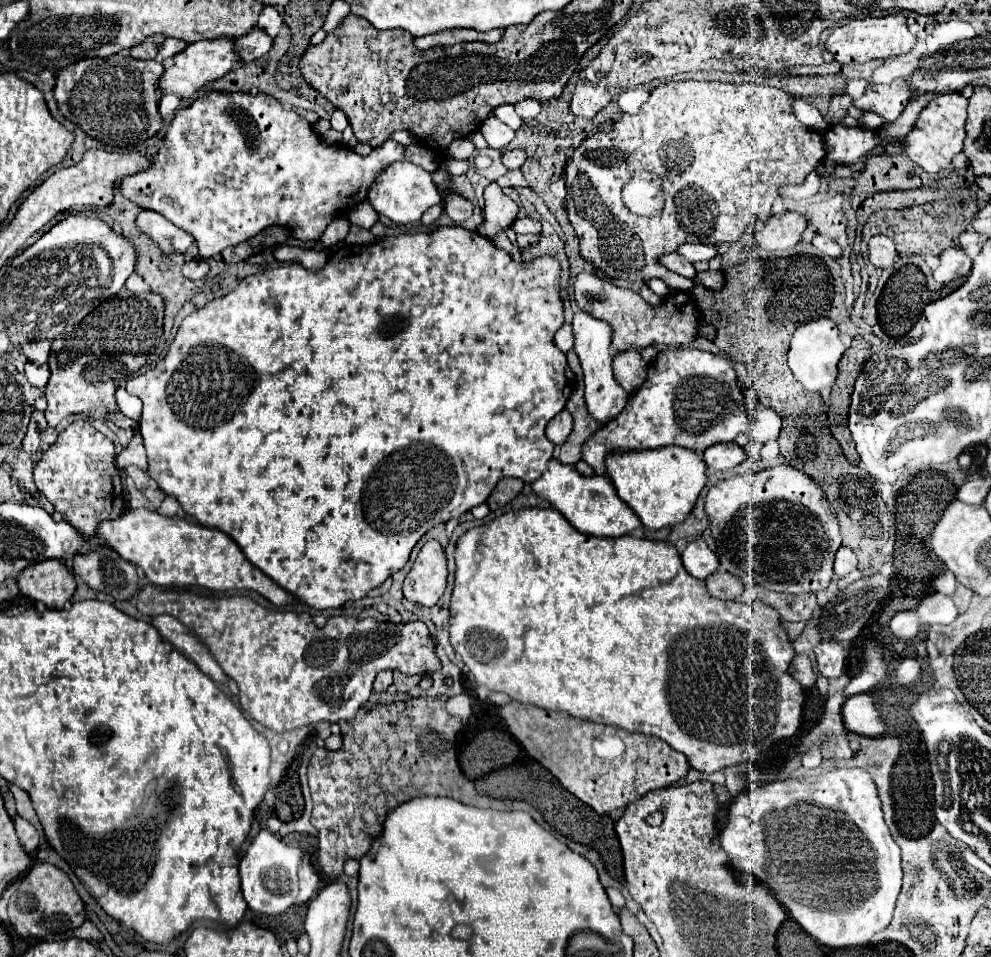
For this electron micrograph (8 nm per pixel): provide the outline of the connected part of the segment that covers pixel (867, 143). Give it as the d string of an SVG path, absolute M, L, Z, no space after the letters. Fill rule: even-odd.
M836 124L834 128L826 130L822 136L826 158L840 166L852 166L858 158L878 146L878 134L874 130L848 128L842 124Z

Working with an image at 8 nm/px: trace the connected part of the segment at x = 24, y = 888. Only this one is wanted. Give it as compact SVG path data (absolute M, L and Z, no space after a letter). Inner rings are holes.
M36 862L20 880L16 892L10 896L8 918L20 936L46 938L82 926L82 922L86 920L86 912L76 888L66 874L52 864Z

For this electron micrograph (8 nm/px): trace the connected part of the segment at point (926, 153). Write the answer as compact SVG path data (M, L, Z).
M946 94L934 98L918 116L918 122L914 122L912 132L906 136L904 146L906 154L912 162L916 162L926 172L940 172L952 166L952 158L962 152L964 138L966 138L966 108L968 98L962 94Z

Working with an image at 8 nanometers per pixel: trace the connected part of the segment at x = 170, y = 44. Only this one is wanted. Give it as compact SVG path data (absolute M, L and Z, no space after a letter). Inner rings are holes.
M166 38L166 40L164 40L164 44L160 46L160 56L162 56L162 58L172 58L172 56L176 56L178 52L182 52L186 46L188 46L188 44L186 44L186 42L182 42L182 40Z

